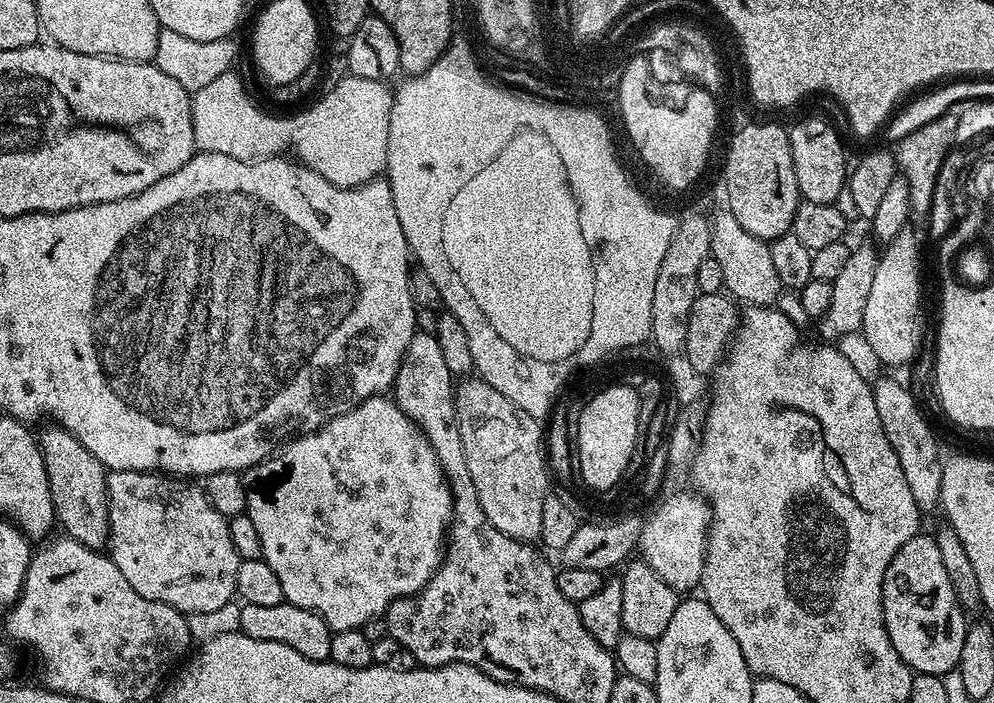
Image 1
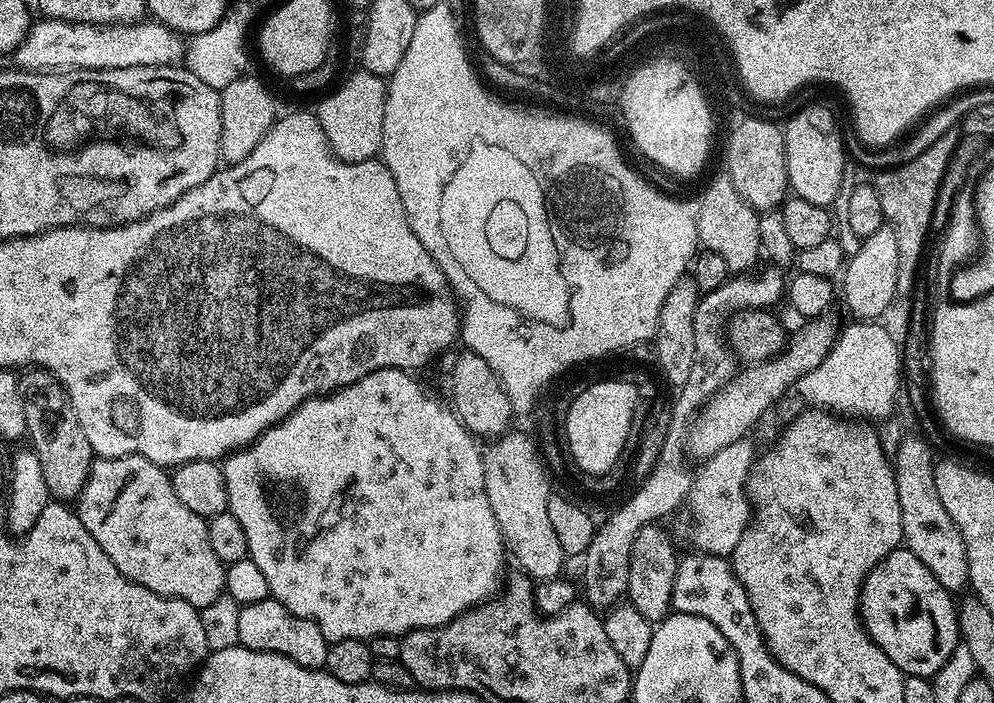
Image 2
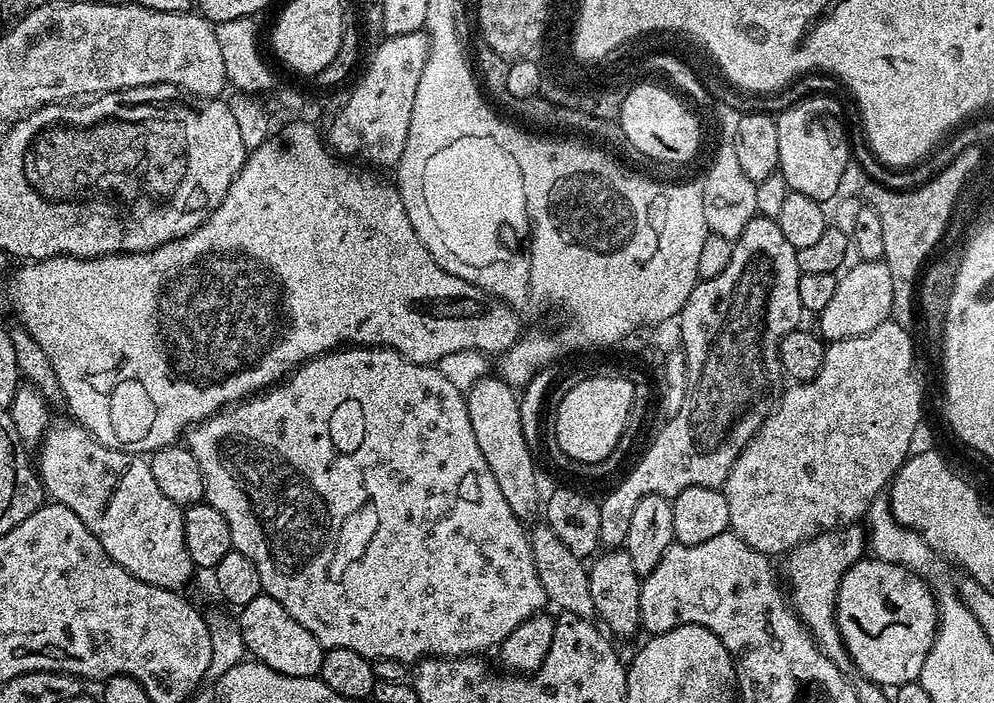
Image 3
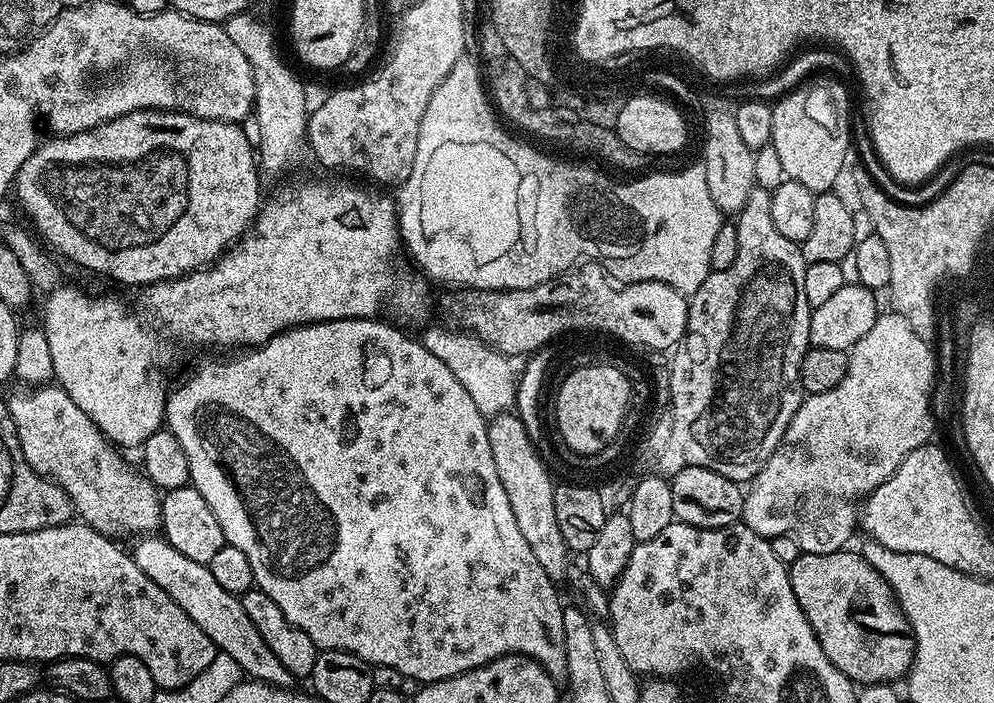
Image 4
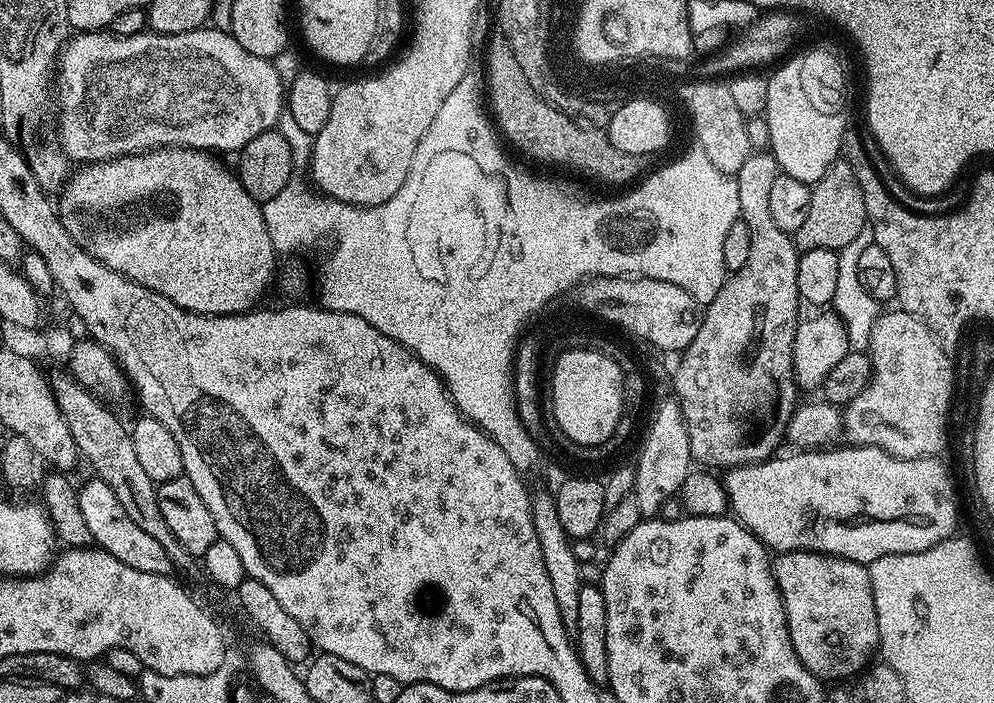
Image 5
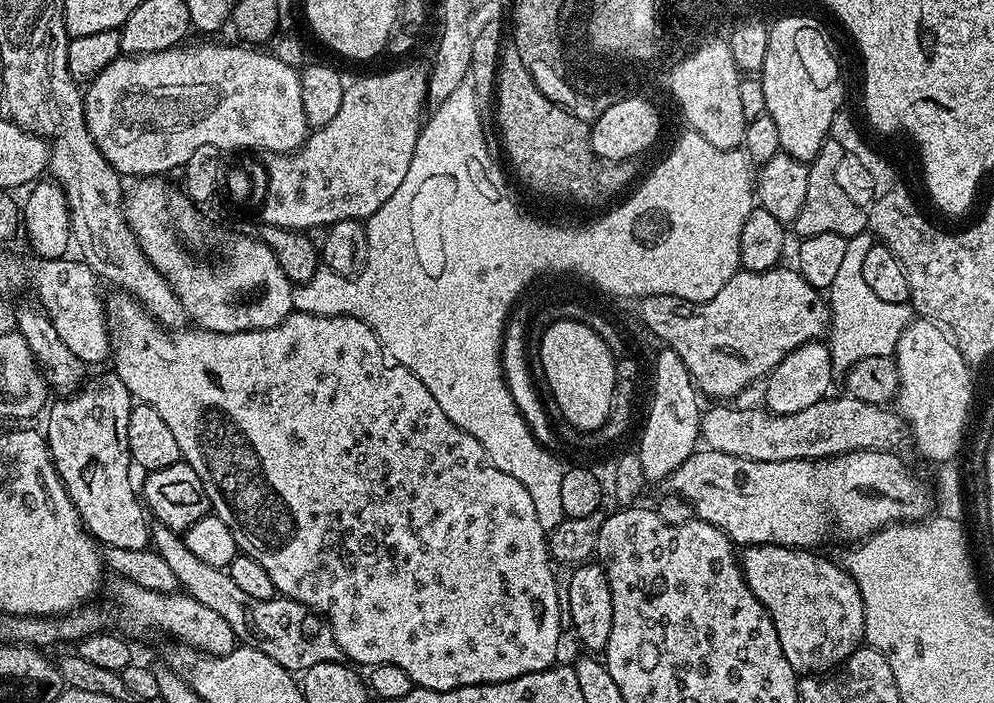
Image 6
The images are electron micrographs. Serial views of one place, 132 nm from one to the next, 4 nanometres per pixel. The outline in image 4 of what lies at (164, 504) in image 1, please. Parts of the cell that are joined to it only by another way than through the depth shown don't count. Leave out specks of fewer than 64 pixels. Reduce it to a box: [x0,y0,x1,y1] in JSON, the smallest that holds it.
[6,386,161,538]

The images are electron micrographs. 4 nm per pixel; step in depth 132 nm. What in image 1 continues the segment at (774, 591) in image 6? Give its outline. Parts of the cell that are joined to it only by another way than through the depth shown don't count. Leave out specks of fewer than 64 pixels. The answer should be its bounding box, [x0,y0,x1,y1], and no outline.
[882,534,969,677]

